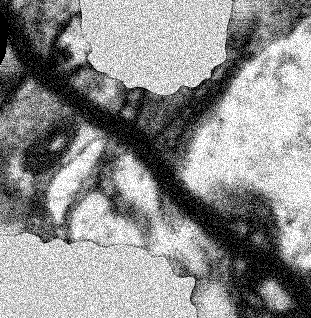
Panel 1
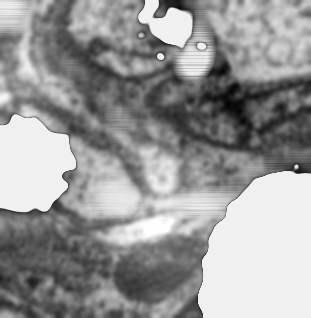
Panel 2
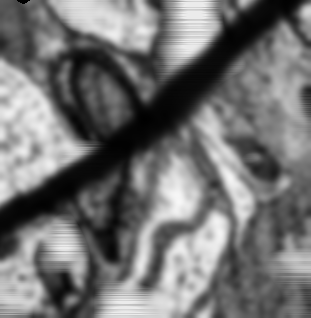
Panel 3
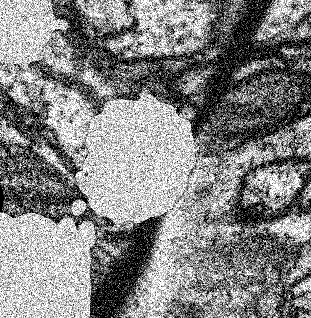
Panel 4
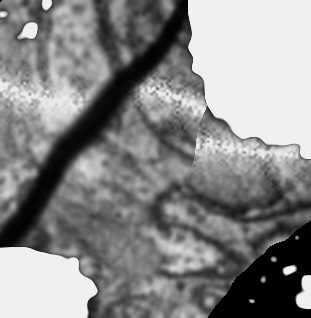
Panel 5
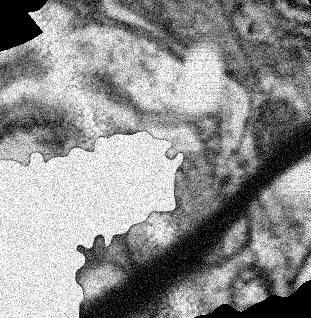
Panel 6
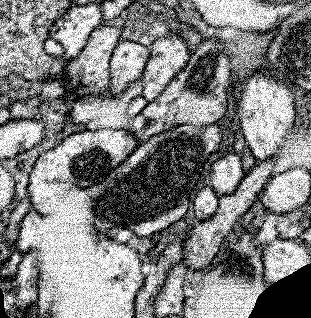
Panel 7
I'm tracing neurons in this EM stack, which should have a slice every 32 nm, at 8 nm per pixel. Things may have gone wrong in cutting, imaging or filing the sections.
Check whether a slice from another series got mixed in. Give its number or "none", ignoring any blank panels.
7

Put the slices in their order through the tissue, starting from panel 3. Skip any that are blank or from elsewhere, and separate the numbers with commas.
3, 1, 6, 4, 5, 2

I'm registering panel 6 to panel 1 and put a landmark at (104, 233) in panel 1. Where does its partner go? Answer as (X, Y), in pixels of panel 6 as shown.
(171, 86)

